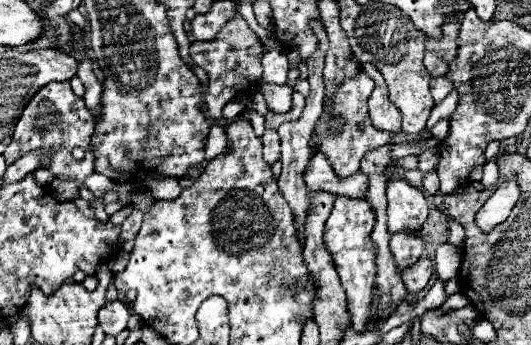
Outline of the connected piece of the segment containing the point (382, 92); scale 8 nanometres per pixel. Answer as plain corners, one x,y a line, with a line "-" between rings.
364,63
362,71
376,83
376,87
368,99
368,113
370,113
374,127
390,131
390,133
398,133
400,131
400,111
398,111
398,107
392,105
392,101
388,97
388,87
384,83
384,77
380,75
380,71
376,67
372,67
372,63

